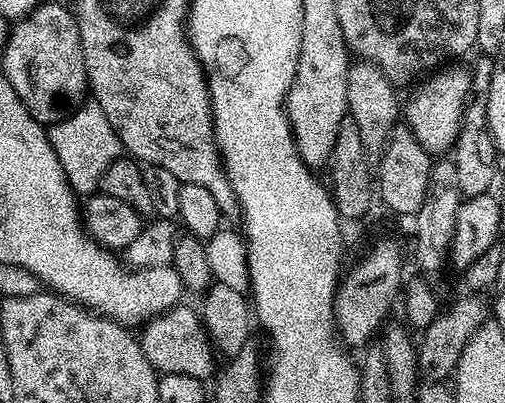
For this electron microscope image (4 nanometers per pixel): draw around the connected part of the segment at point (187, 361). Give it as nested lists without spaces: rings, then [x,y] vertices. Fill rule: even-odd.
[[[172,306],[142,328],[142,331],[144,330],[143,339],[141,338],[143,356],[159,375],[183,373],[185,377],[210,380],[217,371],[217,366],[215,367],[217,348],[207,332],[207,328],[203,326],[200,312],[196,308],[194,311],[191,307],[183,306]]]

